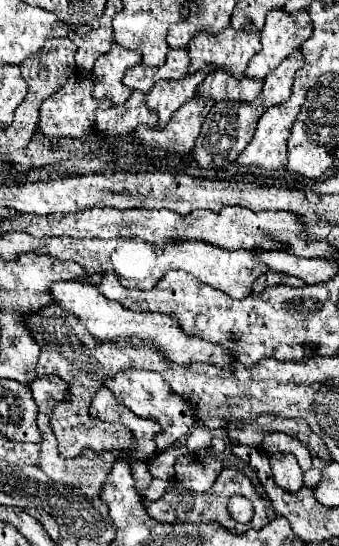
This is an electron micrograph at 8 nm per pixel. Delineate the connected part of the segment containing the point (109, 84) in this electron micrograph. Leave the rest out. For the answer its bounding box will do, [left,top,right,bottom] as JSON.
[92,43,140,105]

